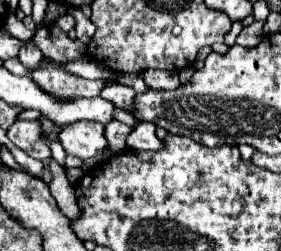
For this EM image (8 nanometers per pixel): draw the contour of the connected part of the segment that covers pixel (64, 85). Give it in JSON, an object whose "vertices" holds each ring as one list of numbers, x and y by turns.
{"vertices":[[48,64,46,68,38,70,38,86,50,96,62,98,62,100,74,100,74,98,94,98,100,96,102,88,106,84,117,82,116,74,102,78,102,80,84,80,72,74,62,72,56,64]]}

